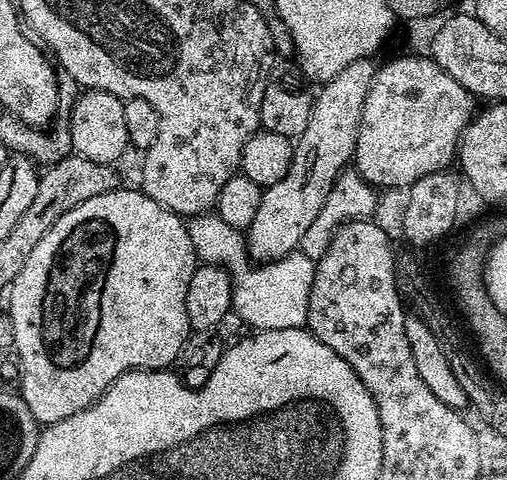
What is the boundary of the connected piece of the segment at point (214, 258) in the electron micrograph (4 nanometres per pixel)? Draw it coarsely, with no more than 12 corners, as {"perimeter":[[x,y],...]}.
{"perimeter":[[213,211],[189,217],[199,261],[234,285],[232,312],[267,332],[305,325],[315,261],[255,266]]}

